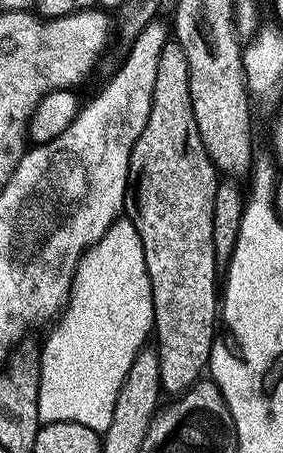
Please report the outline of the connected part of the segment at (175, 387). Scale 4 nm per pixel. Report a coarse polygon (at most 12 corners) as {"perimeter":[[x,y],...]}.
{"perimeter":[[169,40],[124,213],[143,244],[161,389],[219,334],[213,209],[186,53]]}

